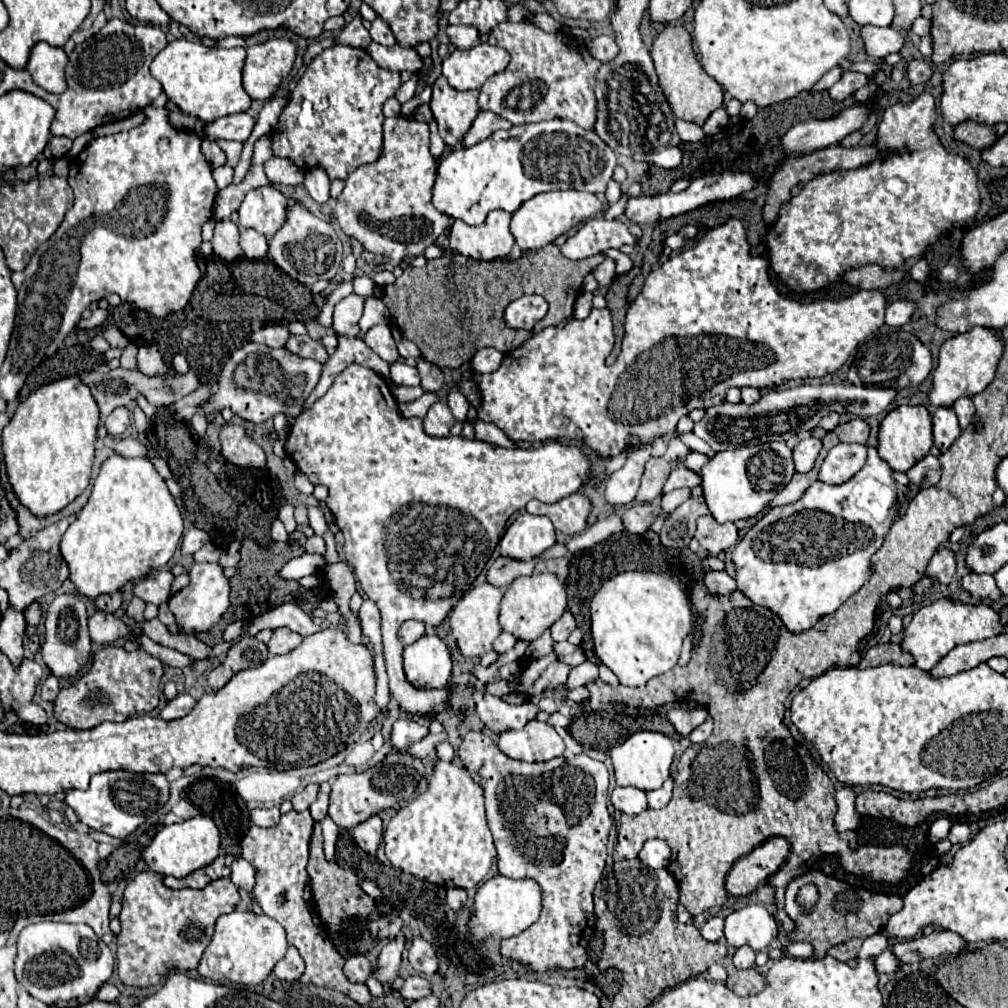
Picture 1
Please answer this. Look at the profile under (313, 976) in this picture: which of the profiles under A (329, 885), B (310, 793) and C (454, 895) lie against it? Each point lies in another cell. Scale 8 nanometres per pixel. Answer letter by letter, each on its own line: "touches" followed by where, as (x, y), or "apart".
A: touches (307, 861)
B: touches (300, 810)
C: apart

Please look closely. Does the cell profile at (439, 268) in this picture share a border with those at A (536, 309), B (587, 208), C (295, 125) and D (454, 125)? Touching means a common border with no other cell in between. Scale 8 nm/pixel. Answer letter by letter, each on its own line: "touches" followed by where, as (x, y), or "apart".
A: touches (536, 322)
B: touches (534, 249)
C: apart
D: apart

